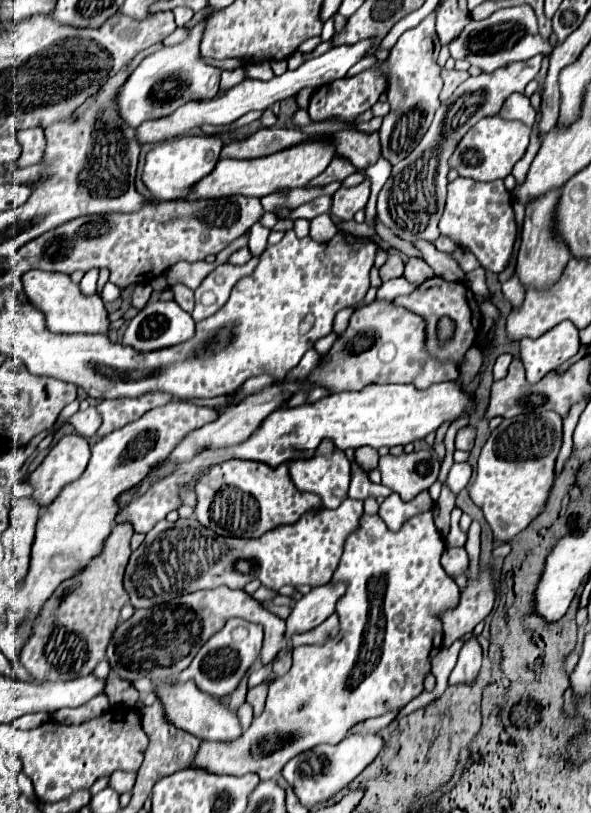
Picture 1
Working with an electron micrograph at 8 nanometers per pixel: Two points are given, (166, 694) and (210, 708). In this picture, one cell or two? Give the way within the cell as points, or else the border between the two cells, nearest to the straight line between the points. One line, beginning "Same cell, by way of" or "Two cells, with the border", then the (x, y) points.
Same cell, by way of (187, 709)

